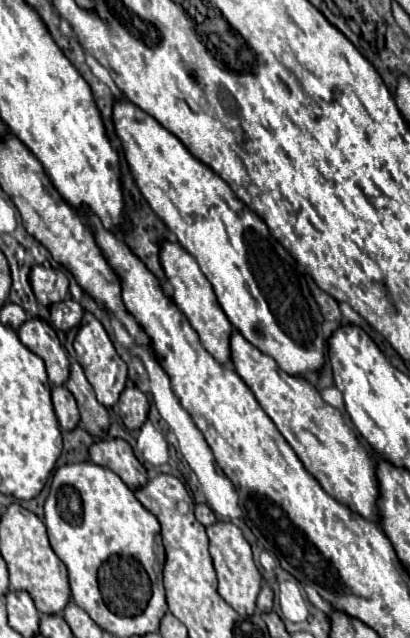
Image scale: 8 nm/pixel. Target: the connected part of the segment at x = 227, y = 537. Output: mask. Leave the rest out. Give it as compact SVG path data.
M214 523L206 527L210 539L210 555L214 561L214 569L218 573L218 593L220 597L242 617L248 617L256 611L256 597L262 587L262 575L252 559L252 549L244 539L242 531L234 523Z

